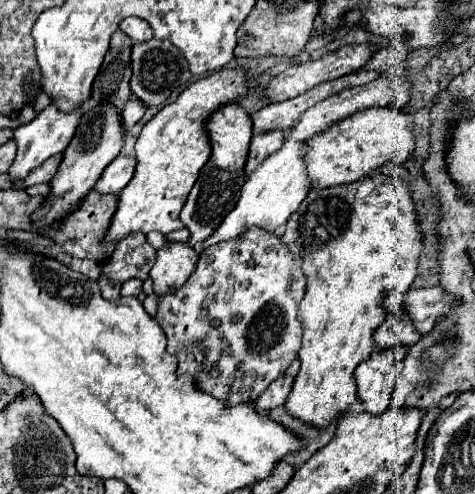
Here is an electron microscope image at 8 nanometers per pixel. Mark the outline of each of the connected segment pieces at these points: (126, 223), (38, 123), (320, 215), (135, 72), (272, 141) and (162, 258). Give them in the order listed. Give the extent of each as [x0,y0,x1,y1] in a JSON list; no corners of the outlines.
[[104,70,248,244],[8,106,82,182],[282,174,422,428],[130,38,192,106],[246,132,284,176],[150,242,198,298]]

